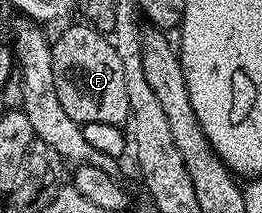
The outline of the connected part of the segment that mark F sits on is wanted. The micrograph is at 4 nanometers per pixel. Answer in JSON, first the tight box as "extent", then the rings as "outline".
{"extent":[52,24,130,127],"outline":[[[89,24],[70,26],[57,39],[53,39],[52,72],[56,80],[56,96],[64,104],[64,112],[80,124],[103,122],[116,127],[123,125],[130,117],[128,88],[124,88],[124,68],[116,48],[103,31]]]}

